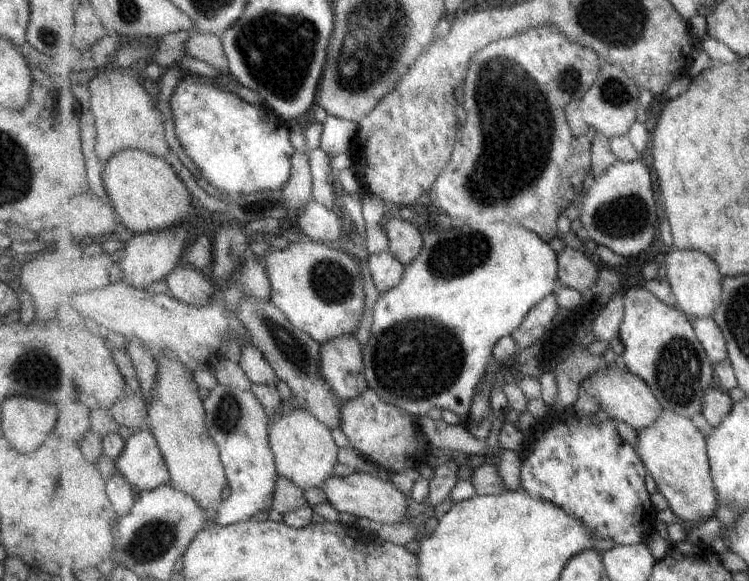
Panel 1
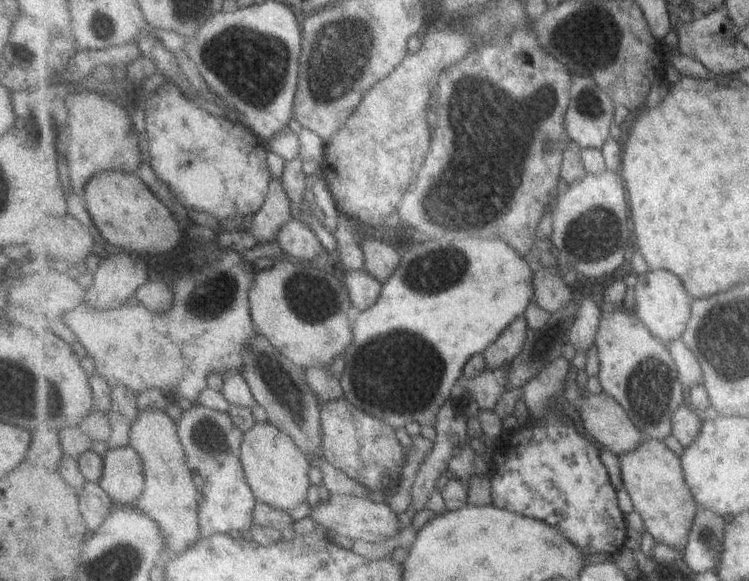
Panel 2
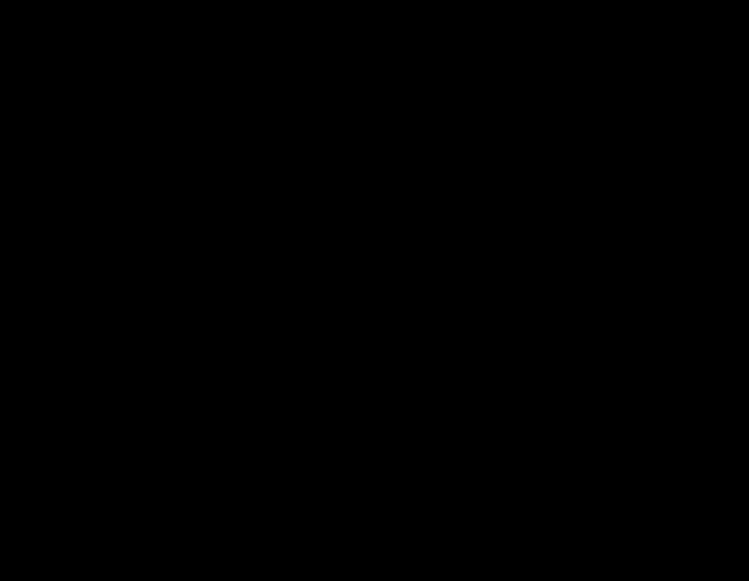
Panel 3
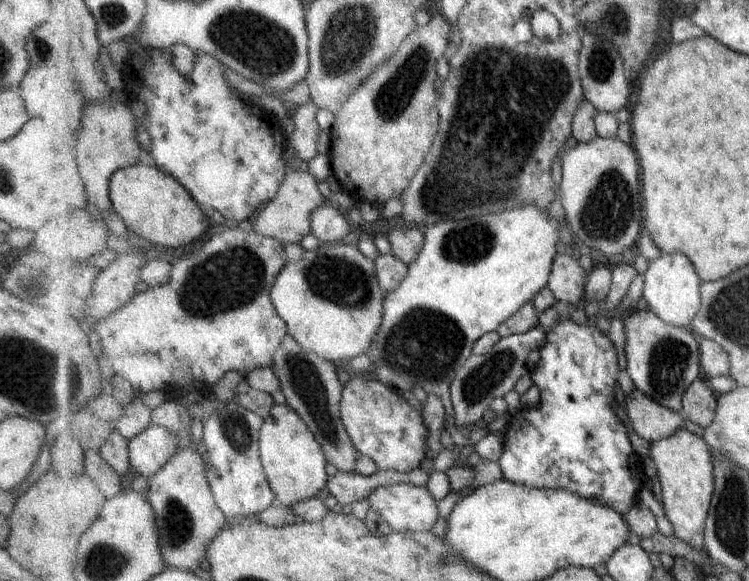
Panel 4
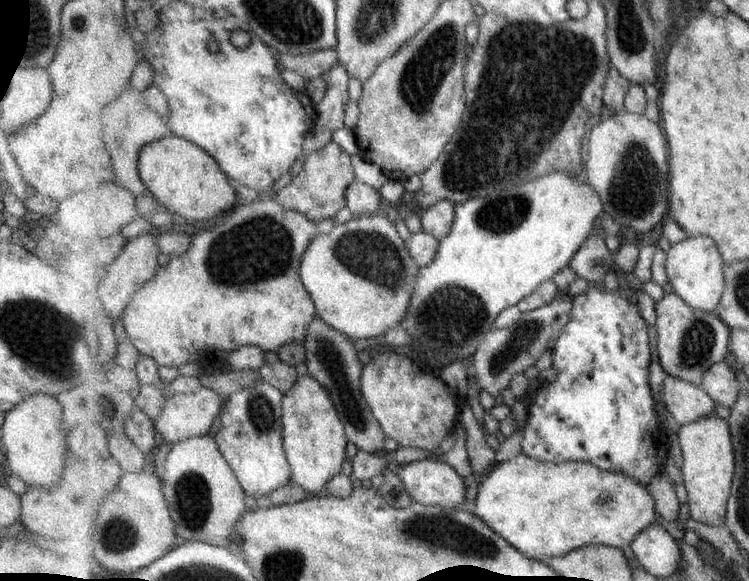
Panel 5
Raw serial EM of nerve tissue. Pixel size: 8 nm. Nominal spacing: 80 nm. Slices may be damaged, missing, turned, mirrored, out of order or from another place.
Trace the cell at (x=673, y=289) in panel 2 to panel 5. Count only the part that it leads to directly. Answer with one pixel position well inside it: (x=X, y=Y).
(x=696, y=268)

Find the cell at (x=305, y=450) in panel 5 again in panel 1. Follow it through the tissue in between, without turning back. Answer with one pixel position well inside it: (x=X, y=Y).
(x=304, y=447)

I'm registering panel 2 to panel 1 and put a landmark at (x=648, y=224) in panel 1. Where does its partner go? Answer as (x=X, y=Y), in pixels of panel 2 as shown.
(x=625, y=244)

